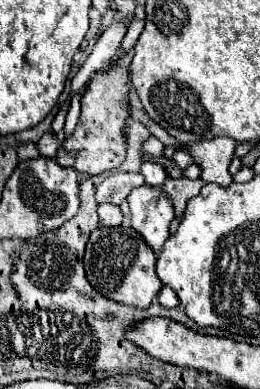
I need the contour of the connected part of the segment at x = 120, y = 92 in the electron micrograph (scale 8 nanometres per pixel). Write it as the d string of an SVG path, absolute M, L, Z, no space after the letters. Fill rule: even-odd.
M117 60L115 64L111 64L111 68L105 68L105 72L99 72L91 80L89 90L81 98L79 122L73 134L61 142L61 150L65 152L65 156L57 156L57 164L69 166L89 176L115 170L125 158L123 126L125 118L129 116L127 100L129 100L127 68L123 66L123 60Z

